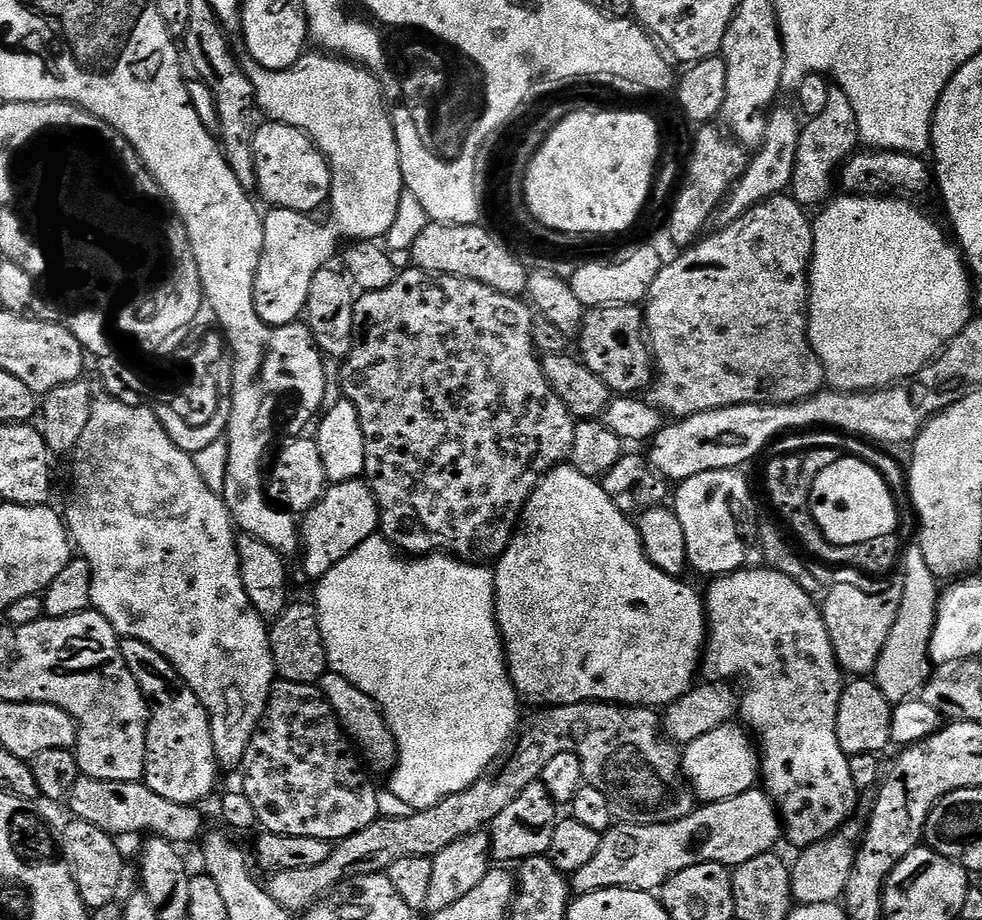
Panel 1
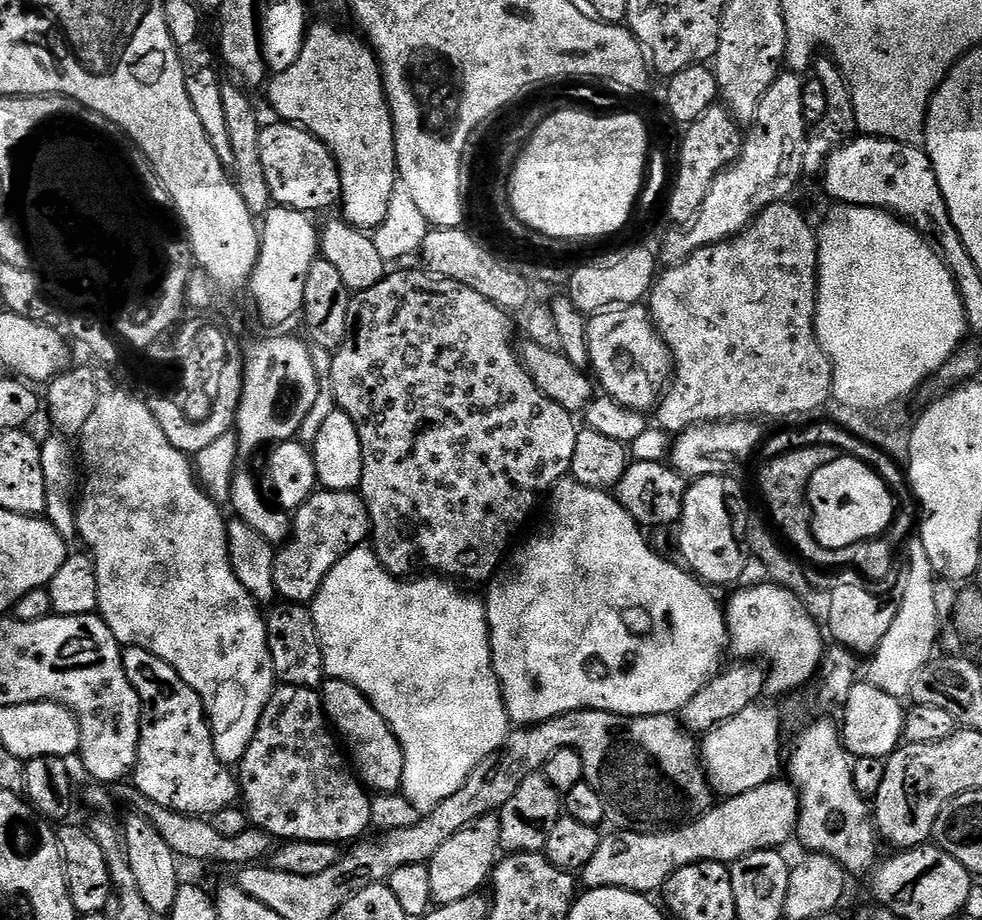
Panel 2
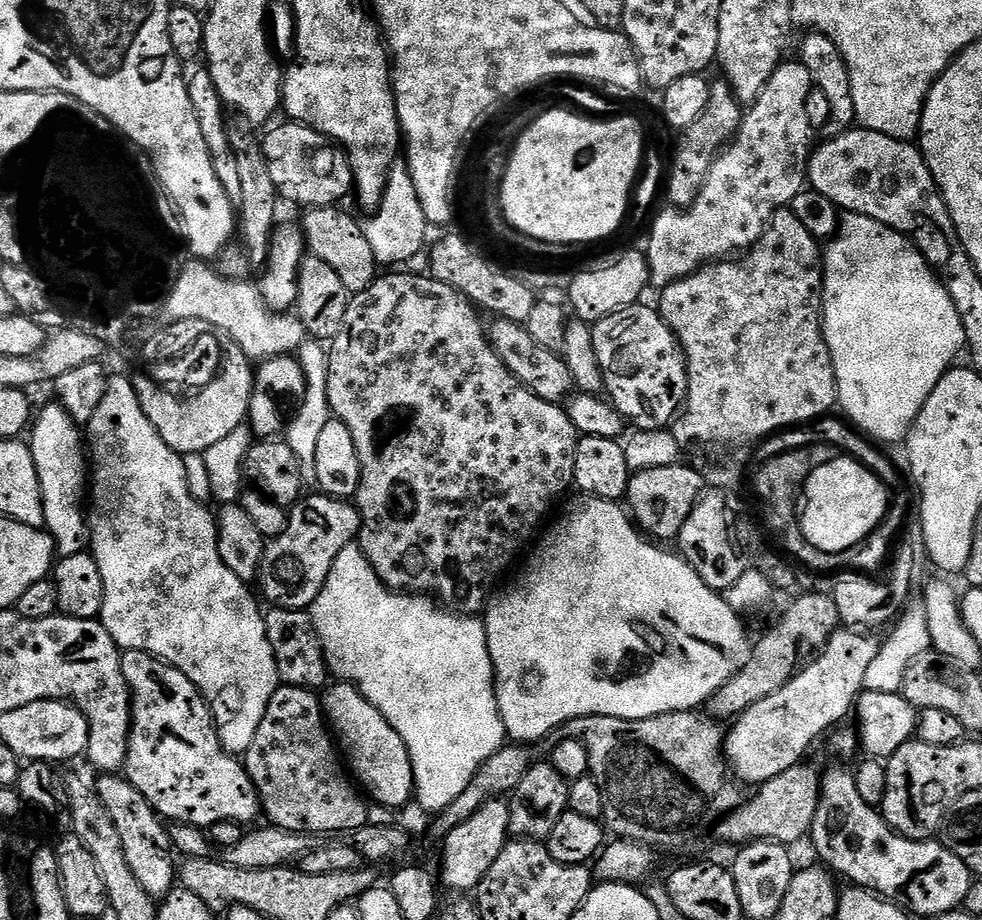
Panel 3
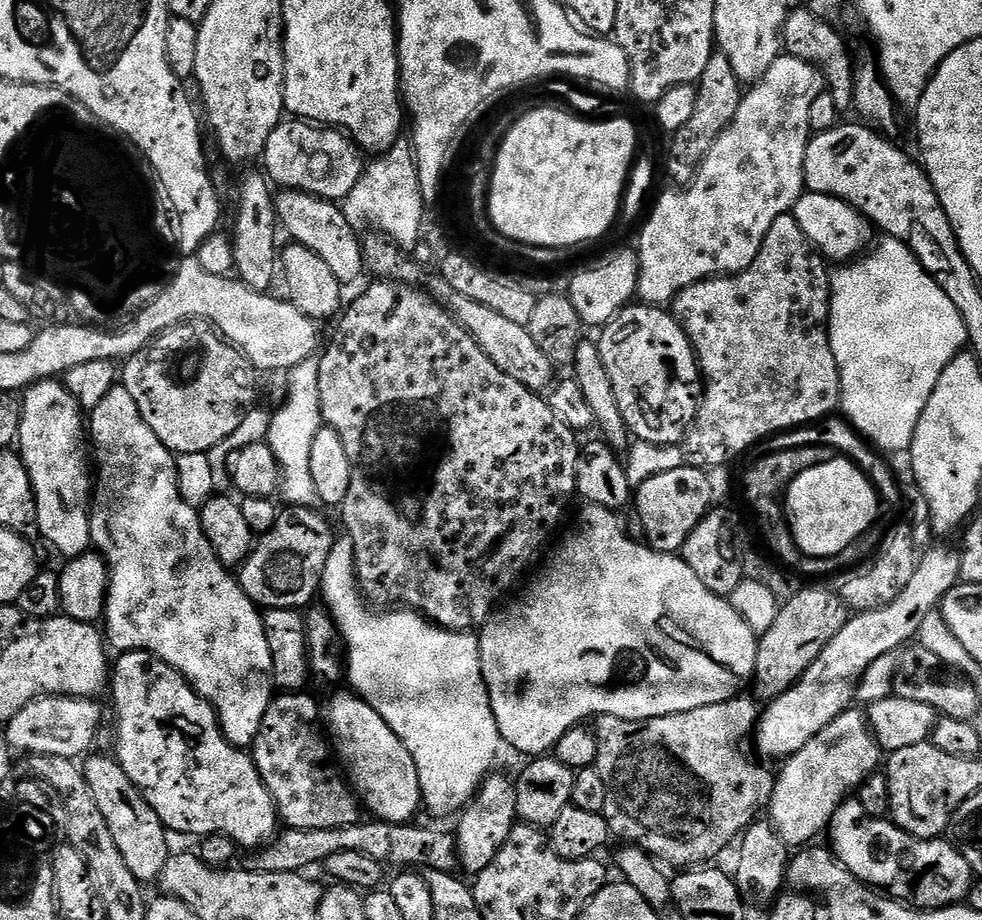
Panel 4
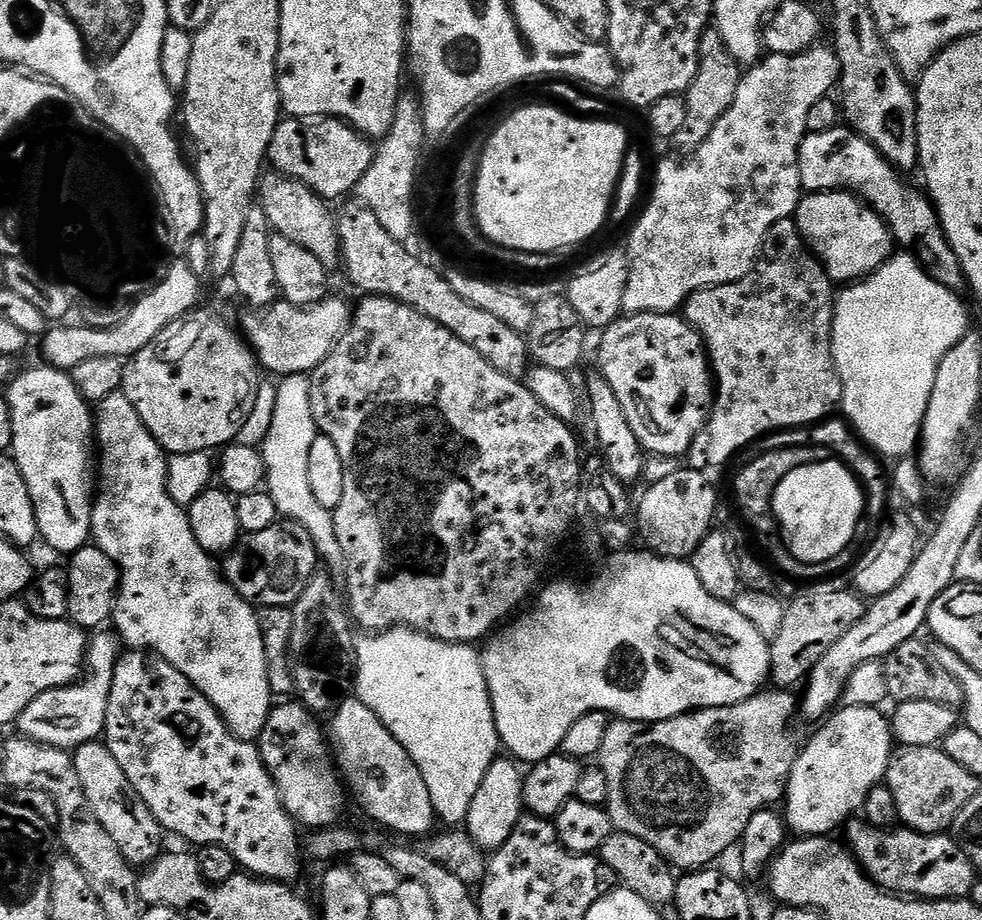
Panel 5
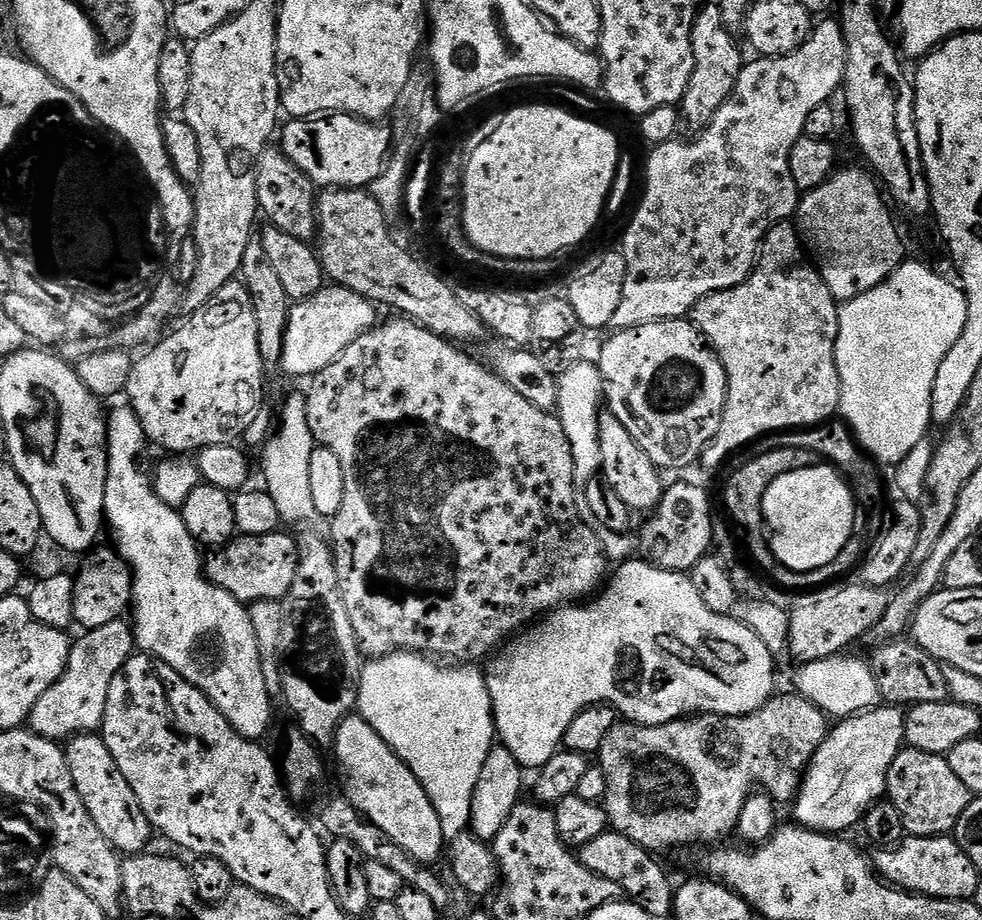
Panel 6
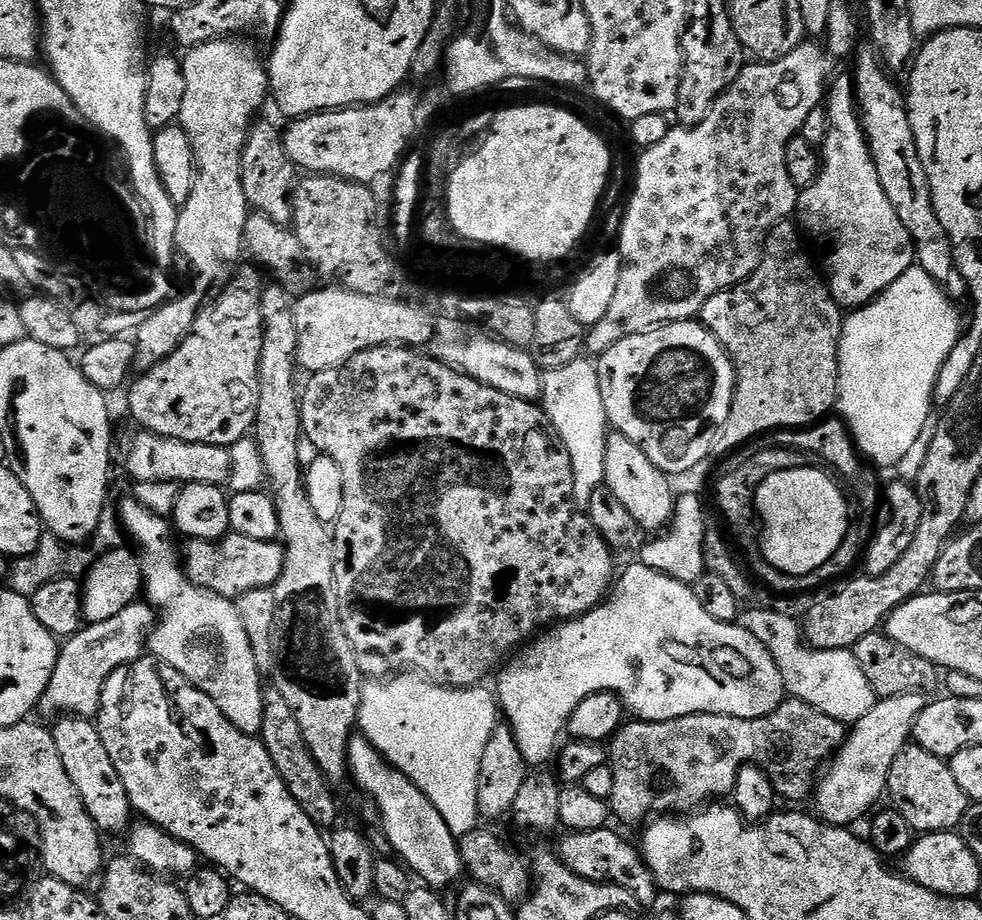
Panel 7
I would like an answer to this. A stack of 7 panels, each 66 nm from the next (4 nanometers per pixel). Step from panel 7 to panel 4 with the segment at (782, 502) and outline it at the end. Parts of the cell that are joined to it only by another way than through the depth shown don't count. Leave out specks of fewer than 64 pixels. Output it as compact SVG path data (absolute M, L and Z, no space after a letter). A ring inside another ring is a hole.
M837 458L798 474L786 493L786 520L790 534L806 556L836 556L842 550L853 547L871 529L868 527L875 522L879 512L882 512L882 501L876 487L863 470L847 458Z

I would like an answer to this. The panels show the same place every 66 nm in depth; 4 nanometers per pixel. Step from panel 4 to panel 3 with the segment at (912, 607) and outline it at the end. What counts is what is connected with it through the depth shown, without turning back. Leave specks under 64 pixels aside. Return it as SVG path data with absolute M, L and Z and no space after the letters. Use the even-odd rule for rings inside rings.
M841 626L837 628L836 632L832 637L824 643L822 651L819 653L820 656L817 660L812 660L803 665L797 671L796 675L789 680L786 686L782 686L782 690L774 690L774 694L770 694L770 698L762 698L762 702L754 702L754 706L750 706L744 713L740 716L737 716L734 720L734 723L731 725L732 729L729 727L727 729L725 738L724 738L724 758L728 762L728 767L735 779L737 781L743 782L745 785L752 784L751 786L759 786L765 784L767 780L773 780L774 778L778 778L778 774L782 774L786 770L790 770L791 768L796 767L797 764L801 763L805 759L804 756L808 751L812 748L812 743L815 742L816 739L819 738L820 735L823 734L824 731L827 730L831 724L839 725L841 722L839 720L849 719L850 713L855 709L857 700L860 699L861 692L865 691L867 682L868 682L868 671L872 668L872 663L874 662L874 658L878 658L878 654L880 653L880 645L881 641L879 639L875 640L875 635L865 634L860 630L853 630L847 626Z

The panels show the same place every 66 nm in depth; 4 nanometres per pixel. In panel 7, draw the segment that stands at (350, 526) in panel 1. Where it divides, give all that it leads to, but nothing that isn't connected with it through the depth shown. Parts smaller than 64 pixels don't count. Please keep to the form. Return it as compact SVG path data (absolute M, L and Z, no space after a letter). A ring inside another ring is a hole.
M232 532L217 542L215 540L188 540L182 548L182 563L188 579L198 586L217 592L219 596L239 598L250 590L272 588L284 570L284 546L276 540L246 538Z

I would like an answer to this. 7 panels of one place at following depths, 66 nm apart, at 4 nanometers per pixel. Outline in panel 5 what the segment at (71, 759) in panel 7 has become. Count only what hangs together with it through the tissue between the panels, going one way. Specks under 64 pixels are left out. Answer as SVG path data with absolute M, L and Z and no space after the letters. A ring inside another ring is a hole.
M89 740L87 744L72 752L74 770L78 770L78 782L82 782L82 790L86 794L86 802L92 813L102 822L102 830L114 838L118 850L122 850L122 858L126 858L133 866L147 866L156 861L165 851L166 833L161 828L158 818L150 814L150 806L138 798L138 790L130 786L130 778L122 771L122 766L110 754L108 745L100 740Z

